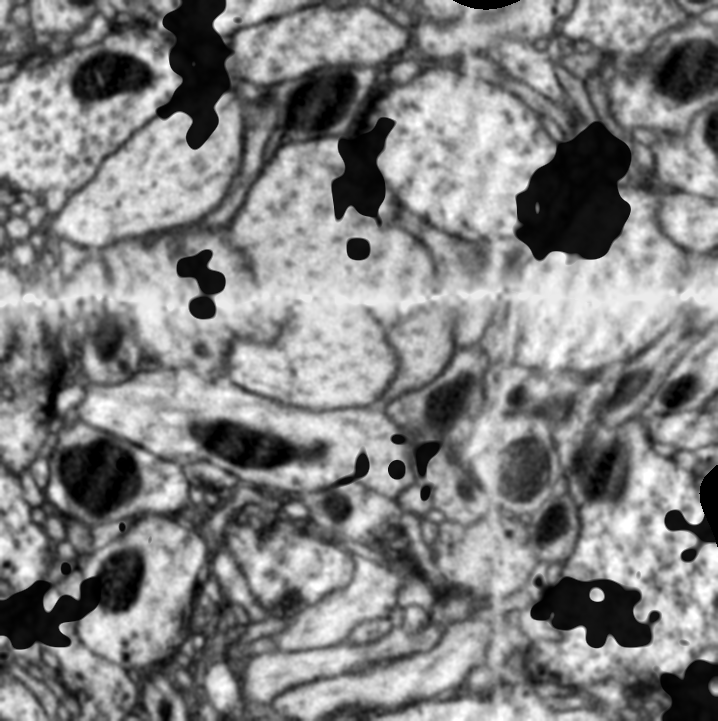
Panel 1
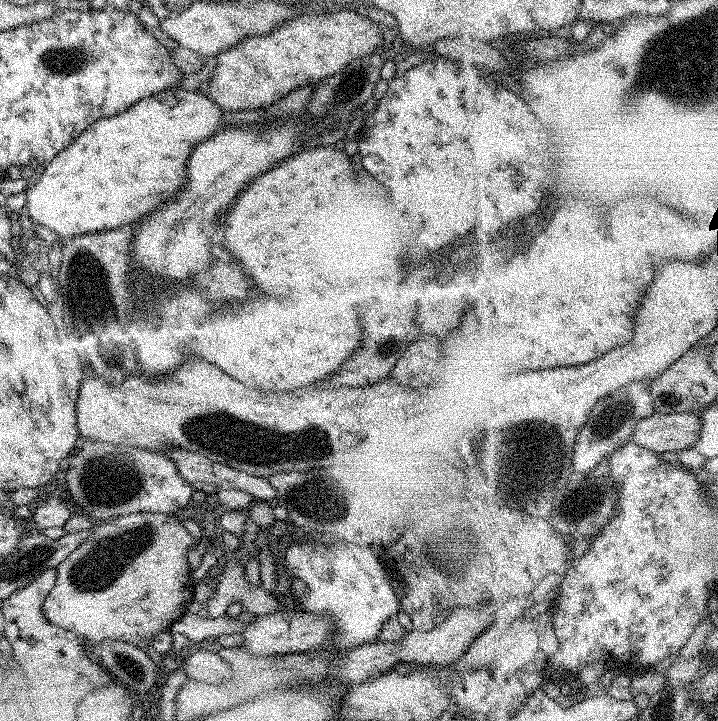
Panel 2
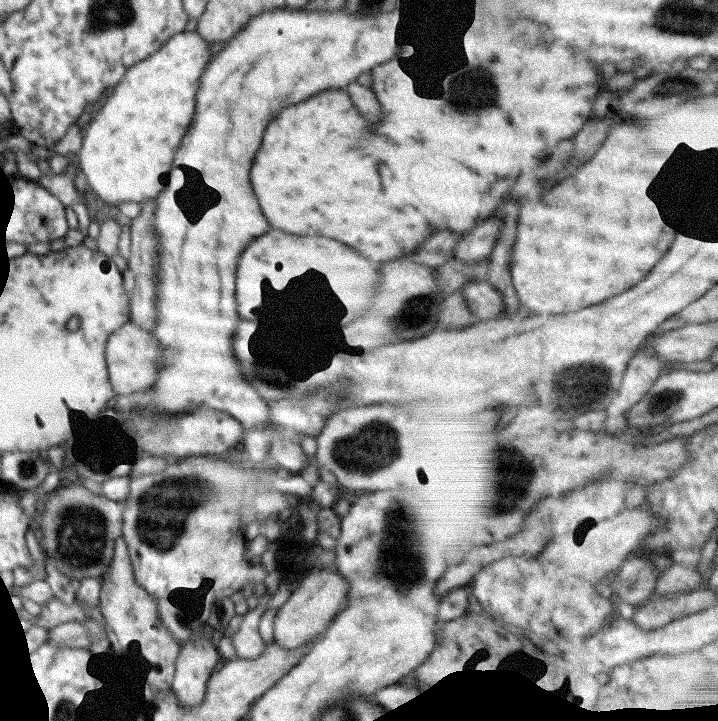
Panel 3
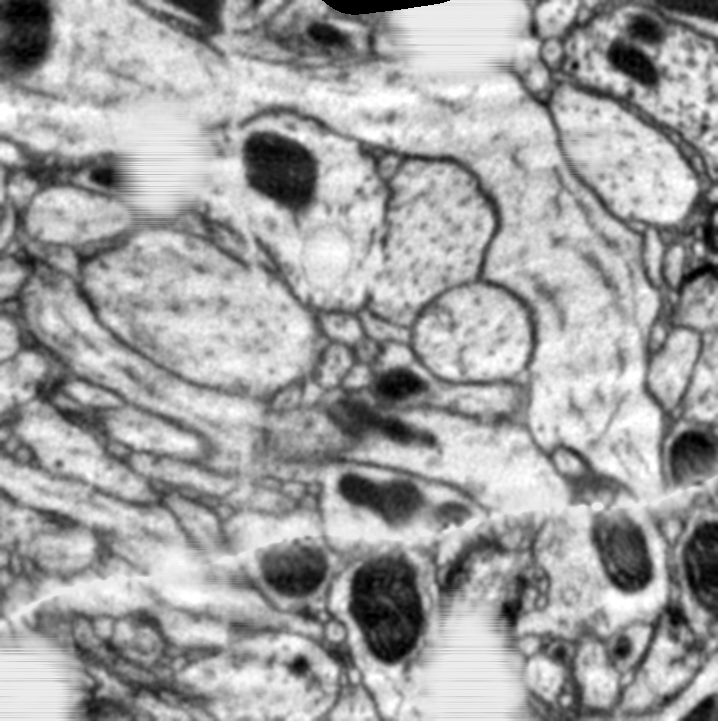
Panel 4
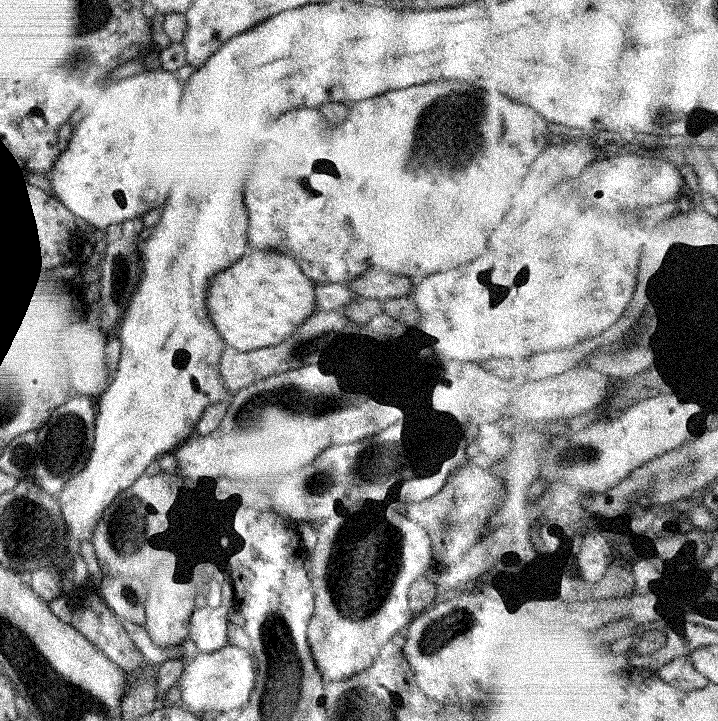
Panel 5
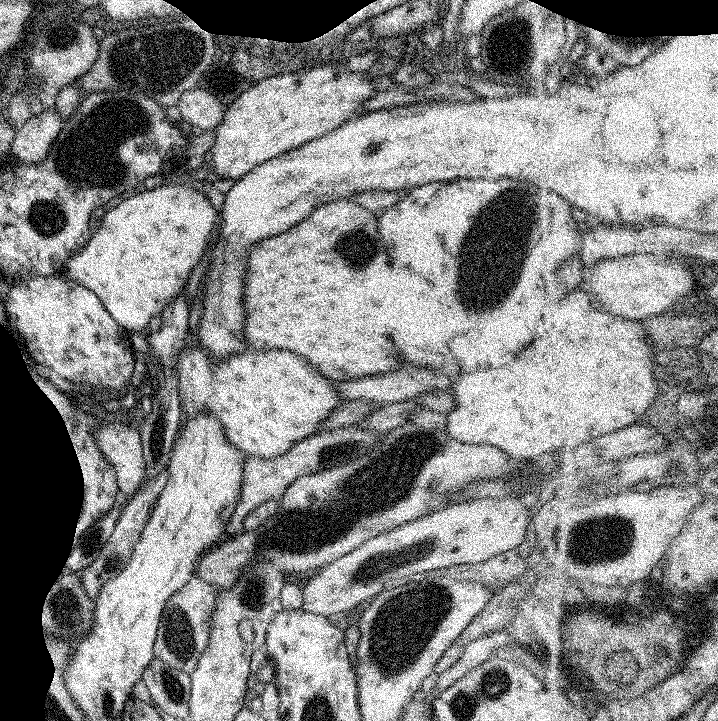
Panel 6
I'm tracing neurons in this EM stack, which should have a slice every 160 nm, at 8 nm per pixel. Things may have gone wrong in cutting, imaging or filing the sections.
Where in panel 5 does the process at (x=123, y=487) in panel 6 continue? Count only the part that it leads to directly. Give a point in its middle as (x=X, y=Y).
(x=83, y=344)

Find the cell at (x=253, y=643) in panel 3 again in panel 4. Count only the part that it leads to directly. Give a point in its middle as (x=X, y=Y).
(x=541, y=676)

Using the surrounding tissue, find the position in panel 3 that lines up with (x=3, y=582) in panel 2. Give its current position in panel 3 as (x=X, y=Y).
(x=82, y=554)

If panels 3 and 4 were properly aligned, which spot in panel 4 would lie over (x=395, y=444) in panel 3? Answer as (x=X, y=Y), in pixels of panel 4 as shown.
(x=400, y=509)

